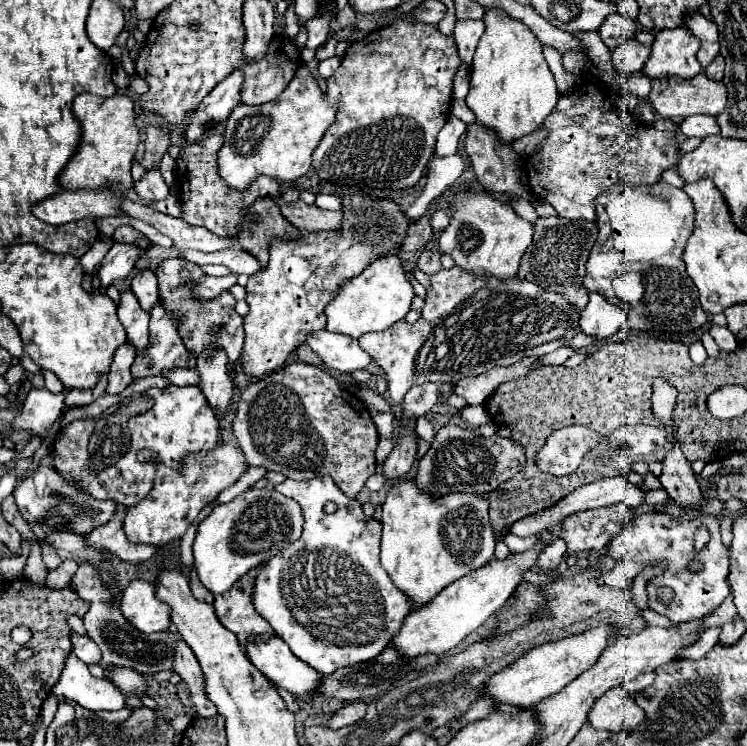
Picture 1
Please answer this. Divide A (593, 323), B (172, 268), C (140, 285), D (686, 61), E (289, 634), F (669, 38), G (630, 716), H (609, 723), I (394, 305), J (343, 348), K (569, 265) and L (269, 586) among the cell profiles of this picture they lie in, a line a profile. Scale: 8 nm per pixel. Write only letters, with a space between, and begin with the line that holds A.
A
B
C
D F
E L
G H
I
J
K

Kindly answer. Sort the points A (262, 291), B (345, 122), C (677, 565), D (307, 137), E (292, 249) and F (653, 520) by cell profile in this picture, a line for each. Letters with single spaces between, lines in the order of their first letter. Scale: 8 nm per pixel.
A E
B
C F
D

